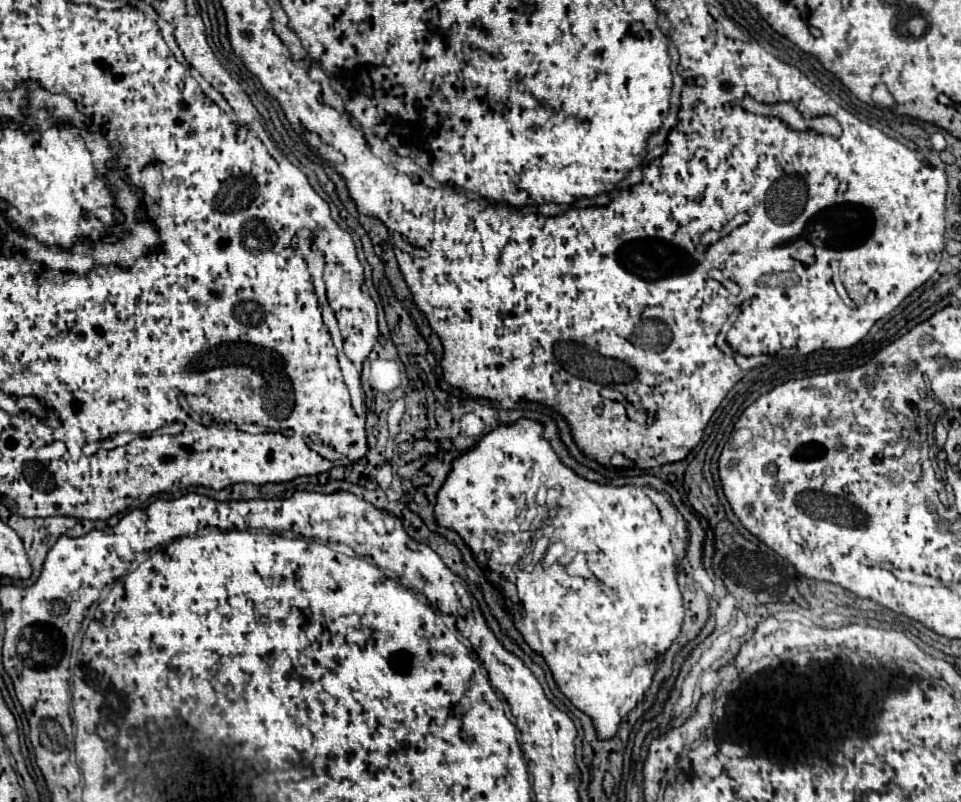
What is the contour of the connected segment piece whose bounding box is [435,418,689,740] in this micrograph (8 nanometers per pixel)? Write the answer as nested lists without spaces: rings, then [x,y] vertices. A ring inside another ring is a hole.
[[[519,418],[513,424],[497,426],[485,434],[473,450],[455,458],[447,480],[437,492],[435,520],[439,526],[455,530],[471,552],[485,552],[487,566],[497,572],[501,570],[499,574],[503,578],[505,570],[517,570],[515,586],[525,616],[519,616],[515,606],[507,604],[507,612],[513,616],[515,628],[525,636],[531,650],[547,662],[553,680],[565,698],[591,718],[601,740],[609,740],[619,732],[623,718],[635,710],[637,704],[645,702],[645,694],[651,688],[655,672],[663,664],[665,652],[679,638],[685,606],[677,584],[677,568],[687,552],[689,526],[671,502],[671,496],[665,492],[657,492],[651,486],[607,486],[591,482],[573,472],[569,466],[563,466],[543,432],[543,422]],[[539,484],[548,488],[548,502],[556,504],[553,540],[563,542],[567,546],[567,554],[561,562],[547,570],[537,564],[531,574],[525,574],[517,568],[517,562],[525,554],[531,534],[521,532],[521,506],[523,500],[529,498],[529,492],[533,494]],[[557,486],[561,492],[555,489]],[[577,552],[585,552],[593,578],[571,578],[565,574],[565,564]]]

